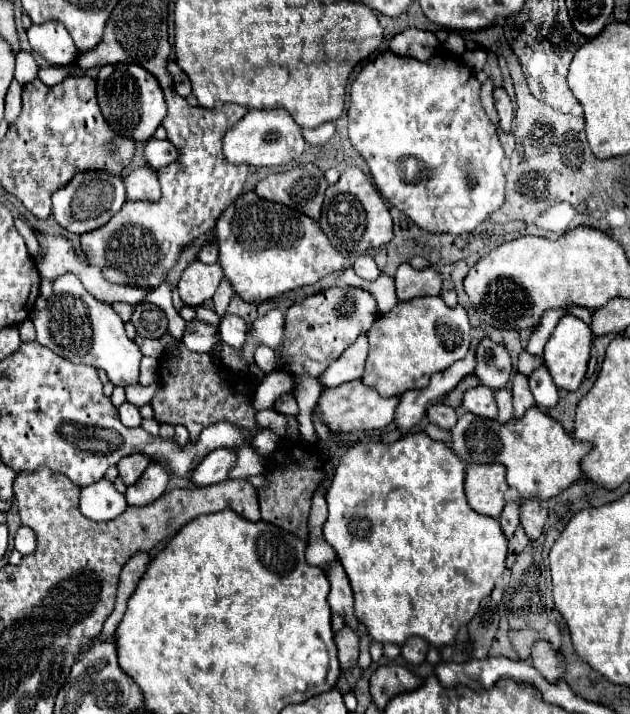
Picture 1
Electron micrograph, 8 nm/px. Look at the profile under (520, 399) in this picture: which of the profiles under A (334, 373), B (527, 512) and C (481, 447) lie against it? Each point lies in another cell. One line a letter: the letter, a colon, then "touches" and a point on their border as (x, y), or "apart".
A: apart
B: apart
C: touches (524, 413)

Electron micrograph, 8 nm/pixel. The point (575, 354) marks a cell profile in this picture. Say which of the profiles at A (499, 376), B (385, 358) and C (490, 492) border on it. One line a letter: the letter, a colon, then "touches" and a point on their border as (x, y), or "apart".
A: apart
B: apart
C: apart

